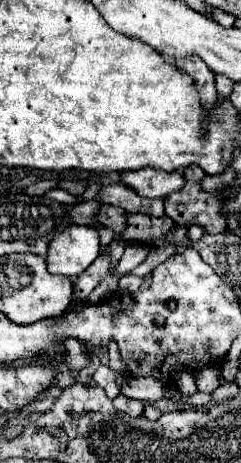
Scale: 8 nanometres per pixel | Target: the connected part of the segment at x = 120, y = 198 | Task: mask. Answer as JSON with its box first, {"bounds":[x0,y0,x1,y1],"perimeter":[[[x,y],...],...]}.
{"bounds":[96,183,164,217],"perimeter":[[[122,183],[106,185],[98,191],[96,201],[100,205],[118,205],[128,213],[148,213],[152,217],[164,217],[164,201],[162,199],[146,199],[136,191],[128,189]]]}

